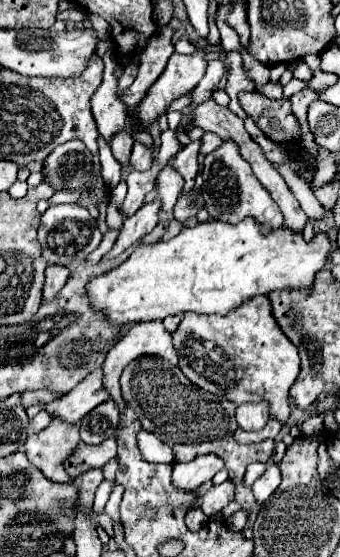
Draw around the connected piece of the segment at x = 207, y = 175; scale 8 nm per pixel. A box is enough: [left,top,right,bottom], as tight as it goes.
[203,140,283,228]

